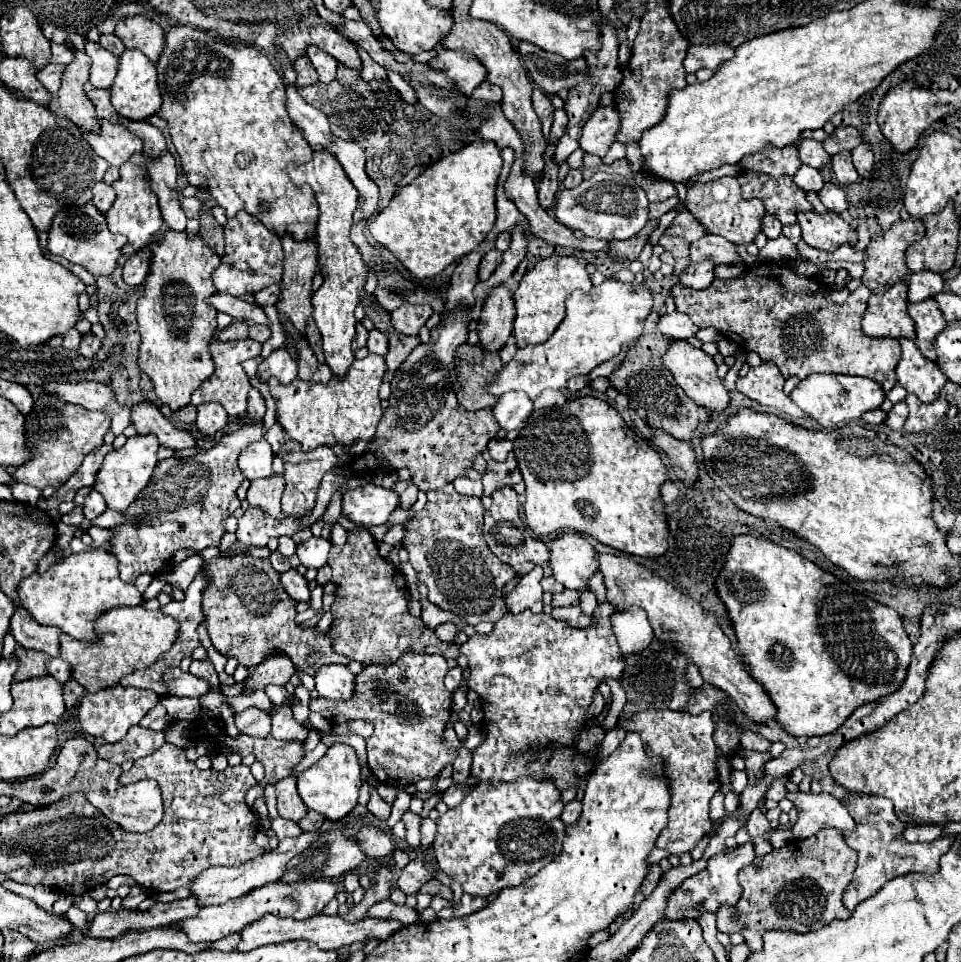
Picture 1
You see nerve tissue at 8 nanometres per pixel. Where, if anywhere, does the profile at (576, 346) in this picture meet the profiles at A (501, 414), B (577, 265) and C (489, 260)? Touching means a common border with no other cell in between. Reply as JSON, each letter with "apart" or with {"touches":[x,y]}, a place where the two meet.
{"A":{"touches":[516,390]},"B":{"touches":[561,321]},"C":"apart"}

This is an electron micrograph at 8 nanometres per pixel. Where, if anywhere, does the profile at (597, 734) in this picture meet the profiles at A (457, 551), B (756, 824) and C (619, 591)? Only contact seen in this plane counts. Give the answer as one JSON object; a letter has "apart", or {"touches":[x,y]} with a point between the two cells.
{"A":{"touches":[500,618]},"B":"apart","C":{"touches":[612,606]}}

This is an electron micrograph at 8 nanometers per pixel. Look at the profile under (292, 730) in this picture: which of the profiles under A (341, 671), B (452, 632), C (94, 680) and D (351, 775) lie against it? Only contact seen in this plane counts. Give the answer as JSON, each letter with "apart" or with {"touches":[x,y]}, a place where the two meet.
{"A":"apart","B":"apart","C":"apart","D":"apart"}

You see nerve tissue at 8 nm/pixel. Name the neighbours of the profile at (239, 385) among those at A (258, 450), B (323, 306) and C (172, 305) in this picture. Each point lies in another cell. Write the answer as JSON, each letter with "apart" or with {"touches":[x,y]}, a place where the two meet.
{"A":"apart","B":"apart","C":{"touches":[211,373]}}

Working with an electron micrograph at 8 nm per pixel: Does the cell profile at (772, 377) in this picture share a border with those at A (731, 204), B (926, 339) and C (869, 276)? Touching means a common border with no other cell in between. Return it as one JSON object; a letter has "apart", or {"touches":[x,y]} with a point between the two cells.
{"A":"apart","B":"apart","C":"apart"}

